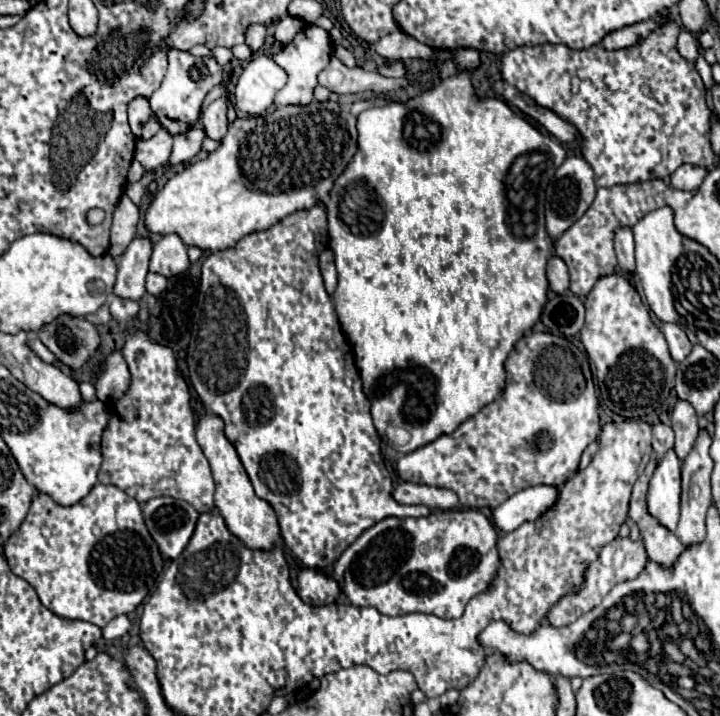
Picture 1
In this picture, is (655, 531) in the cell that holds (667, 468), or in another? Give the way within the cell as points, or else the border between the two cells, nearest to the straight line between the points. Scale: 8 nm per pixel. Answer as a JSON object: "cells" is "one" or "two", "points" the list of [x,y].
{"cells":"two","points":[[659,456],[658,466],[652,475],[647,492],[647,506],[648,511],[664,527],[674,532]]}

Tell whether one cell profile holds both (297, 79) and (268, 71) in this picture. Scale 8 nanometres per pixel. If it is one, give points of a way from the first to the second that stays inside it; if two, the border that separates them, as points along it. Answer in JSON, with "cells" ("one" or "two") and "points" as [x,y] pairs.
{"cells":"two","points":[[271,57],[287,73],[286,84],[284,85],[284,87],[282,87],[282,89],[280,89],[276,93],[274,106]]}

